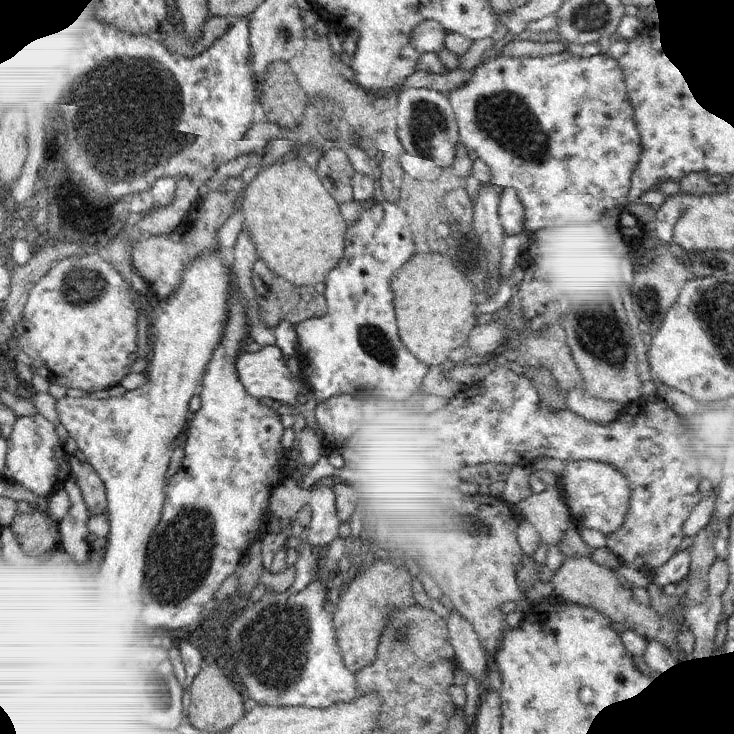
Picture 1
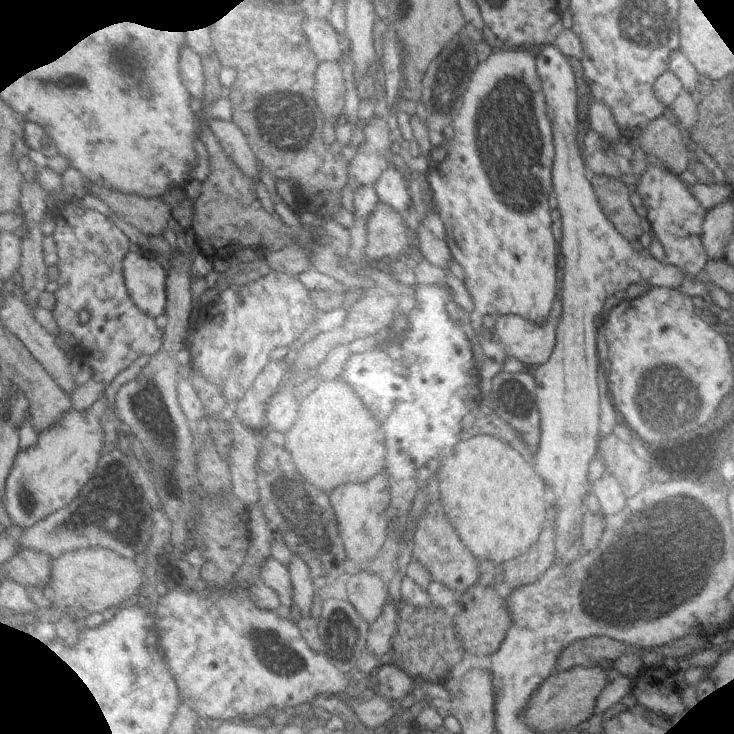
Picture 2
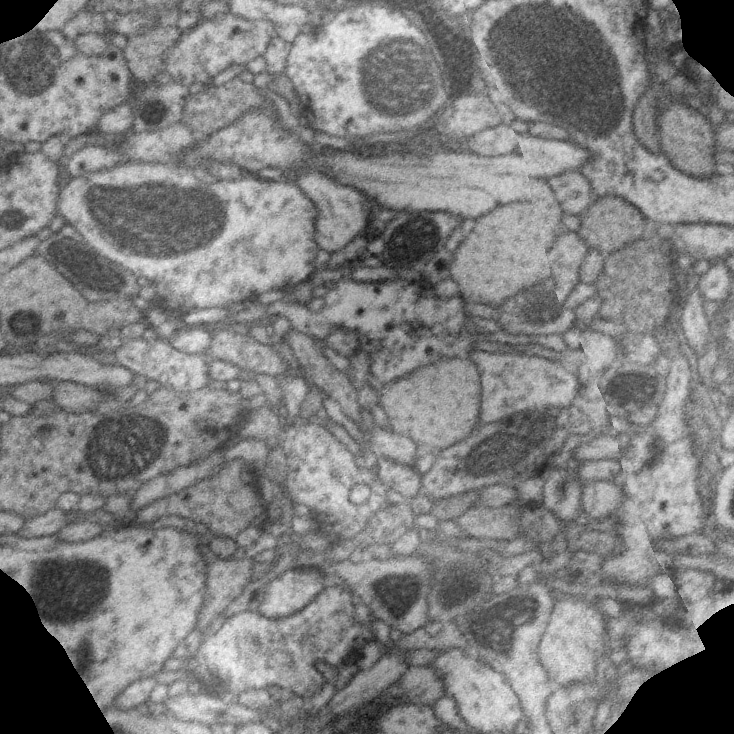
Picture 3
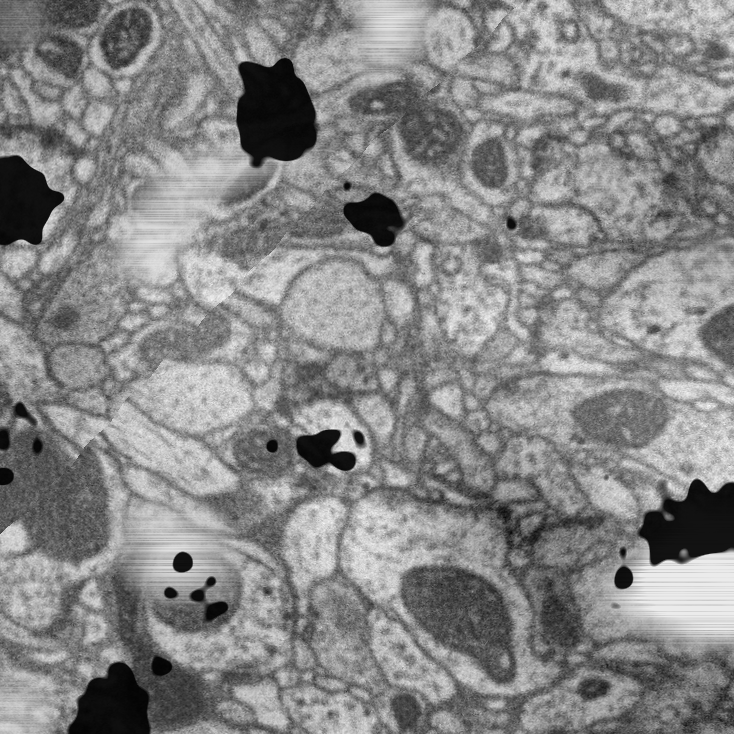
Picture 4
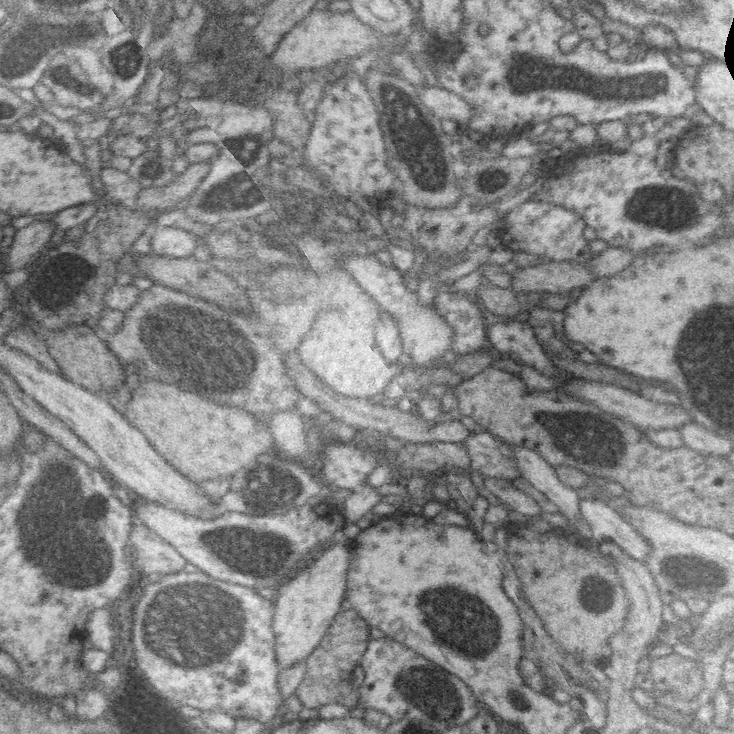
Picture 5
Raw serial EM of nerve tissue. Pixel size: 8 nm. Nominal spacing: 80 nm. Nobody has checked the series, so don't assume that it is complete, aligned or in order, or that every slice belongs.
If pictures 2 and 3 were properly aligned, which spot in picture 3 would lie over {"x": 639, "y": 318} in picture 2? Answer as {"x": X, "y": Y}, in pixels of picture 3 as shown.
{"x": 322, "y": 95}

